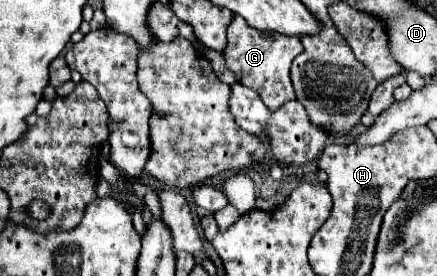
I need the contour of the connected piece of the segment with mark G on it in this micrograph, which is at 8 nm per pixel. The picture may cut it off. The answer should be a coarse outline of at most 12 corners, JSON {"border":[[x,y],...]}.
{"border":[[235,16],[227,68],[271,112],[295,100],[299,36],[259,32]]}

